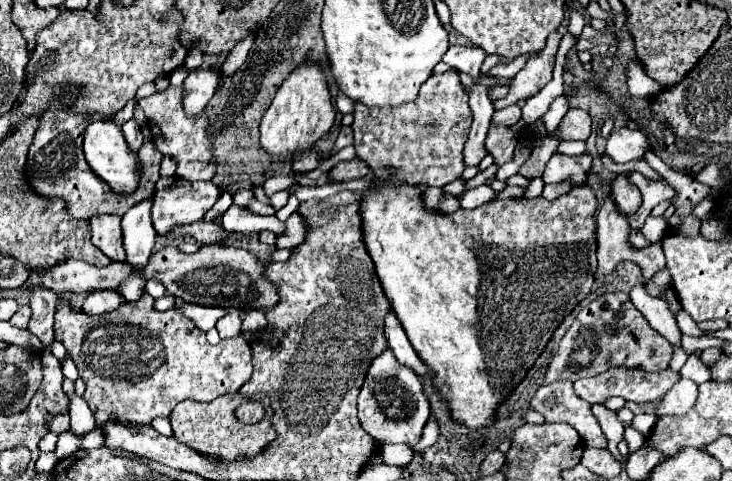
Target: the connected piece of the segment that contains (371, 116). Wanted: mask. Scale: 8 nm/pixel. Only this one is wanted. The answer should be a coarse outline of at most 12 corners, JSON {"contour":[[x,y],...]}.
{"contour":[[458,72],[416,102],[356,102],[354,146],[376,178],[446,186],[472,124]]}

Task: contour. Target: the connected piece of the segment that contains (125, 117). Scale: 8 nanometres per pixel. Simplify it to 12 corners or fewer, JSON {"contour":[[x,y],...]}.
{"contour":[[136,98],[129,100],[126,106],[112,117],[122,126],[132,119]]}

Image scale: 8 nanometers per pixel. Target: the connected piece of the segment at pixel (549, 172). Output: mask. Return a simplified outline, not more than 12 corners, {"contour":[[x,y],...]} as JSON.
{"contour":[[554,154],[544,184],[588,182],[592,158]]}

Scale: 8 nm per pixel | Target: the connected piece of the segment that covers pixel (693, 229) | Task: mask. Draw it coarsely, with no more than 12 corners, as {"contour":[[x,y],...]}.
{"contour":[[690,214],[680,232],[692,238],[699,234],[701,220]]}

